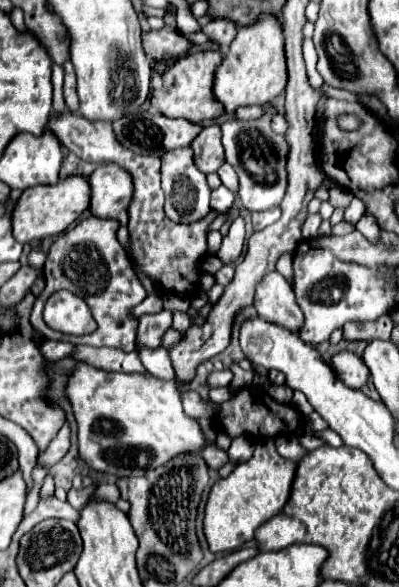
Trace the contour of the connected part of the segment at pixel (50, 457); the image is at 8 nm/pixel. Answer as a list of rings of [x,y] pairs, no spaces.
[[[66,422],[66,424],[60,428],[54,444],[50,444],[50,450],[48,450],[46,454],[42,454],[42,458],[40,458],[38,462],[40,462],[42,466],[46,466],[46,468],[52,468],[68,450],[70,450],[70,422]]]

